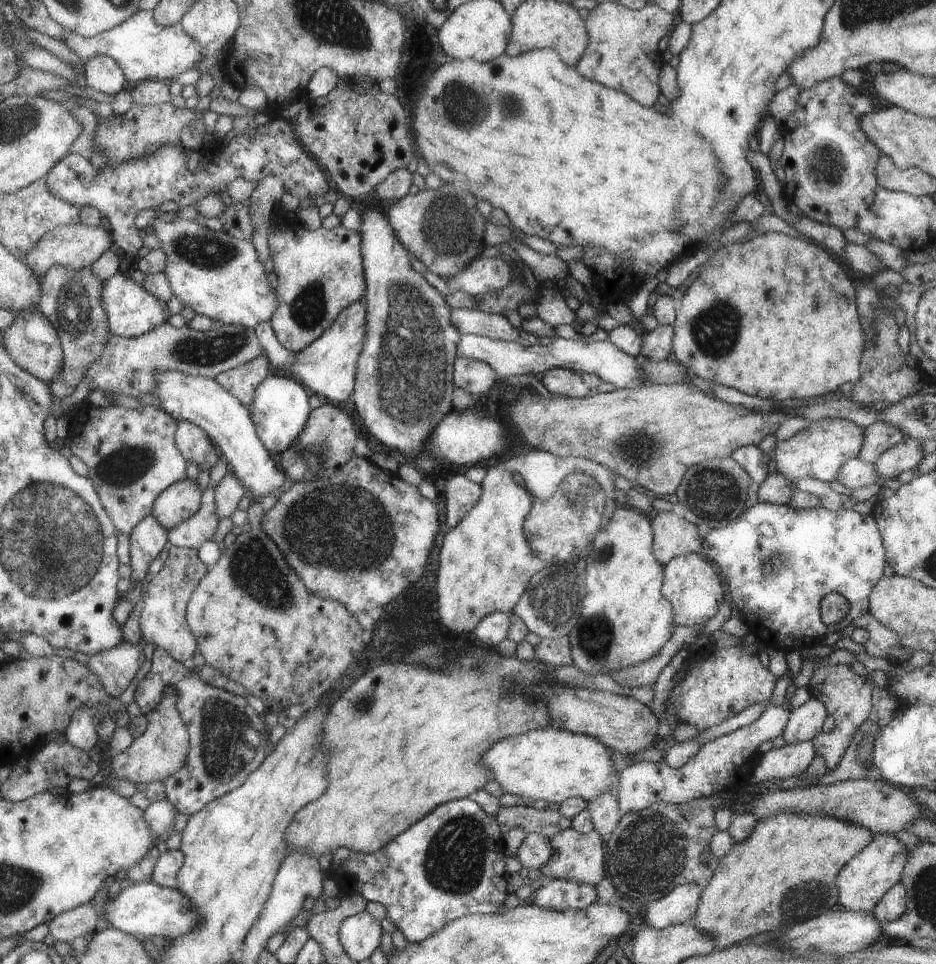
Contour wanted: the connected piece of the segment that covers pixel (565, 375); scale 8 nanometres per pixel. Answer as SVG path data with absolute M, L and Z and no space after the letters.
M560 367L547 370L542 383L551 395L580 398L589 392L589 388L583 384L577 371Z

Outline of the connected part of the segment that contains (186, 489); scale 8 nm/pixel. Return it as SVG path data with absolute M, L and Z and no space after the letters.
M185 478L175 482L175 485L167 488L157 498L153 515L159 518L159 522L167 528L167 531L172 530L201 510L202 491L197 478L194 480Z

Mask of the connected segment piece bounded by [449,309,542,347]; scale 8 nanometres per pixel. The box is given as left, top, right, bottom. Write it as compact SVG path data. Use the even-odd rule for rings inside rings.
M452 309L450 321L461 334L517 342L521 346L542 345L541 338L523 330L513 328L504 316L485 314L475 309Z

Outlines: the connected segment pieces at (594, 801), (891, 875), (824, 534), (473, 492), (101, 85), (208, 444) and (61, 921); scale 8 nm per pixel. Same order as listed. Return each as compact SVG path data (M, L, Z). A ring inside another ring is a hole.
M603 792L586 802L593 829L604 838L610 835L621 819L615 796Z
M889 833L877 834L873 840L859 850L854 858L835 874L837 888L836 906L852 912L869 912L879 903L879 898L899 882L907 865L907 847Z
M757 502L726 526L707 531L700 553L719 564L726 579L726 598L739 613L748 633L753 634L757 642L763 642L766 648L786 653L821 644L827 634L839 633L851 624L851 620L868 613L869 592L883 576L885 568L881 538L870 514L859 516L852 510L831 512L823 507L797 510L787 504ZM829 592L843 596L849 608L839 622L826 625L821 620L819 606Z
M455 474L445 484L446 530L454 528L469 513L481 496L480 484L474 484L463 474Z
M101 55L91 58L84 64L86 69L86 84L95 91L107 95L117 94L125 88L125 72L111 56Z
M178 422L176 443L185 458L201 468L215 466L221 451L219 444L201 426L193 422Z
M91 903L79 906L53 918L49 922L49 932L55 941L65 943L73 942L79 936L86 938L96 932L99 915L97 908Z

